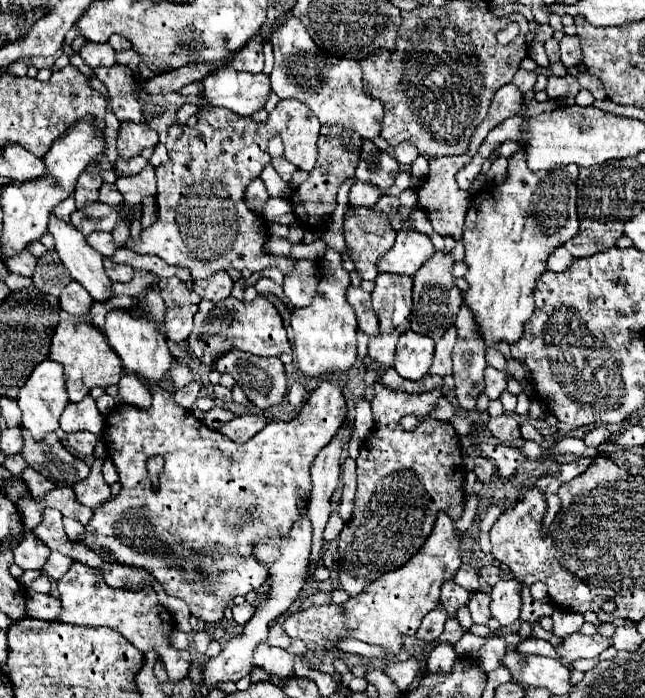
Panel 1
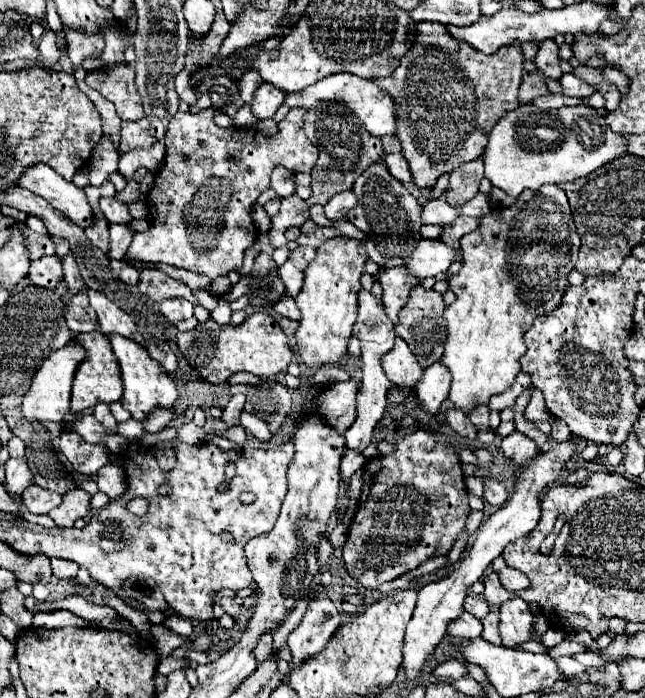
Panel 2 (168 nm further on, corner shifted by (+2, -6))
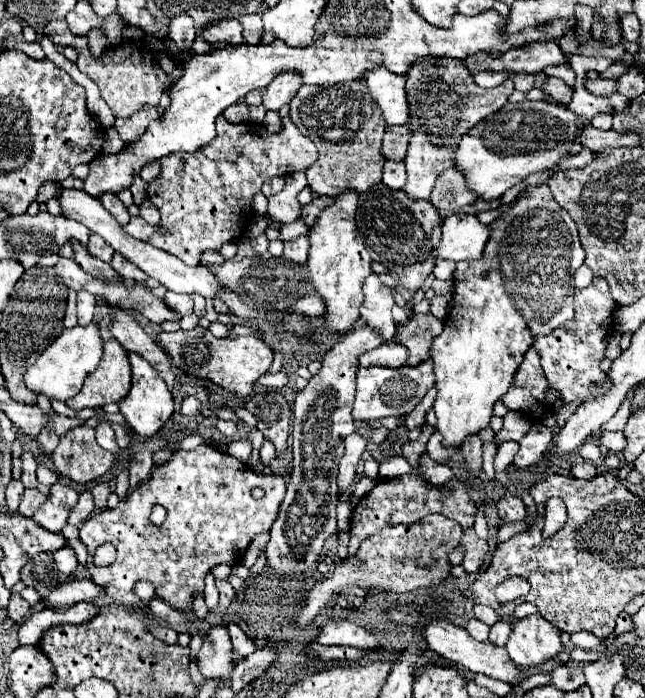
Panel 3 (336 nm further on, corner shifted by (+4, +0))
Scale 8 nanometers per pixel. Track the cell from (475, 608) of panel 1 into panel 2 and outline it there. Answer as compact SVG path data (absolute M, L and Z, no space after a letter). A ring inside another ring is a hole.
M491 611L489 615L485 615L481 619L483 623L483 633L481 637L493 645L501 645L501 637L499 637L499 631L497 631L497 623L499 623L499 617L497 617L497 611Z

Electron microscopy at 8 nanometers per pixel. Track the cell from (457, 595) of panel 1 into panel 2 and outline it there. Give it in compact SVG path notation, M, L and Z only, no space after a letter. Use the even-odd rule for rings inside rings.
M463 613L459 619L455 619L455 623L451 623L451 627L447 627L447 635L451 637L479 637L481 635L481 623L479 619L475 619L471 613Z

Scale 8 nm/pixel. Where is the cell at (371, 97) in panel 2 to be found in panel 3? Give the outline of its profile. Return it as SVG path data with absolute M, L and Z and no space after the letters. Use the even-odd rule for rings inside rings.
M373 69L361 79L383 111L387 125L405 125L409 119L409 105L405 97L405 75L389 73L387 69Z

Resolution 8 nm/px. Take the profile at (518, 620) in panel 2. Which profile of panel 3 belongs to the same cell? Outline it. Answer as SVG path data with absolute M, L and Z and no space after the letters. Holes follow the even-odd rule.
M529 615L513 625L507 653L517 667L537 667L563 651L559 631L541 615Z

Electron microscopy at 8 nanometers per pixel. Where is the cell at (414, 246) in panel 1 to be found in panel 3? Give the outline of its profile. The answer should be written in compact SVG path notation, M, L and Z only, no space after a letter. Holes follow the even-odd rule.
M453 213L443 223L439 257L449 261L479 259L489 241L489 225L483 225L475 215Z

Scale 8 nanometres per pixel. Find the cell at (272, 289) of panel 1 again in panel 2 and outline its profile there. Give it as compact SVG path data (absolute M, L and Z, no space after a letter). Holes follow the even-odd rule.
M291 297L279 299L279 303L275 303L273 309L275 309L279 315L283 315L283 317L289 317L289 319L295 319L295 321L301 319L301 313L299 313L299 309L297 309L297 305L295 305L295 299L291 299Z

